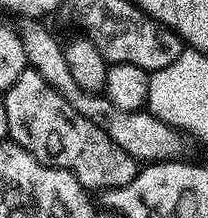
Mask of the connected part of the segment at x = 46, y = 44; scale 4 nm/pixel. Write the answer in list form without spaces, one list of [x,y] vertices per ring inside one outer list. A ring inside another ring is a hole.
[[[29,18],[24,24],[26,25],[22,27],[22,38],[28,66],[33,67],[38,73],[42,73],[42,77],[46,77],[46,81],[54,89],[58,89],[58,93],[62,93],[62,97],[66,97],[66,101],[70,101],[70,105],[74,105],[74,109],[78,109],[78,113],[82,113],[82,117],[86,117],[86,121],[98,125],[98,129],[102,129],[102,133],[106,133],[106,137],[110,137],[110,141],[114,141],[114,145],[118,145],[118,149],[130,153],[130,157],[140,165],[174,163],[187,156],[184,155],[188,151],[184,131],[154,117],[147,109],[142,111],[118,109],[118,105],[114,105],[114,101],[110,101],[107,95],[98,91],[82,89],[82,85],[78,85],[78,81],[74,81],[74,77],[71,75],[70,65],[66,65],[66,53],[61,40],[56,40],[43,27],[44,23],[39,18]]]

